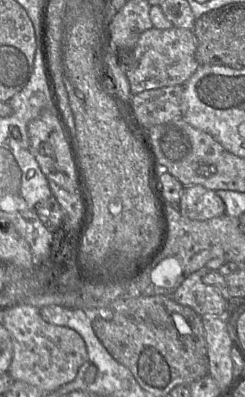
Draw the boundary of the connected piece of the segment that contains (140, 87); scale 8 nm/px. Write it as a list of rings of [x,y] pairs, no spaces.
[[[175,26],[169,29],[152,27],[140,35],[133,51],[118,51],[118,58],[125,67],[130,91],[136,95],[146,90],[184,85],[200,66],[195,58],[196,49],[197,39],[193,31]]]

